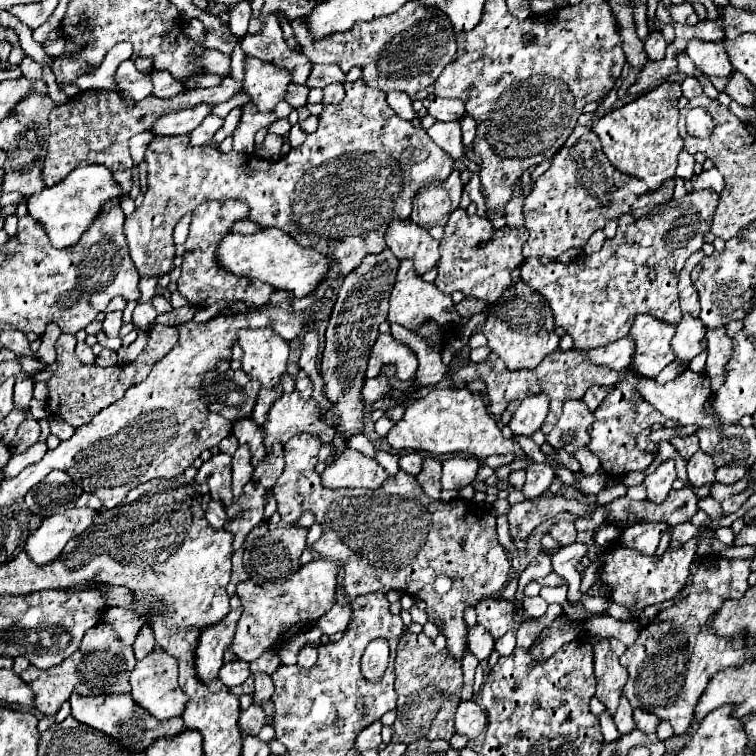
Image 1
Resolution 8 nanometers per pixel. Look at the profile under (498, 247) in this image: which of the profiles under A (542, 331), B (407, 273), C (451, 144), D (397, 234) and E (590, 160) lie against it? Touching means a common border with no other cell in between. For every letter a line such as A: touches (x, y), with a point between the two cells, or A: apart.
A: touches (500, 296)
B: touches (441, 290)
C: apart
D: touches (438, 253)
E: touches (525, 243)

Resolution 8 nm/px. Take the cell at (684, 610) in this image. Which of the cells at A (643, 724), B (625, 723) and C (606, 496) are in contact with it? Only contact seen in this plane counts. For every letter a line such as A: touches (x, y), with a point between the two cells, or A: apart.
A: touches (647, 712)
B: touches (627, 700)
C: apart

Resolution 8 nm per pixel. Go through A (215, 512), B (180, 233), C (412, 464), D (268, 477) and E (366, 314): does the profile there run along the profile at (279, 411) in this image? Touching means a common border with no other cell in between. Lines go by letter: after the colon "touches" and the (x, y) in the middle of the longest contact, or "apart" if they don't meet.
A: apart
B: apart
C: apart
D: touches (273, 445)
E: touches (330, 424)

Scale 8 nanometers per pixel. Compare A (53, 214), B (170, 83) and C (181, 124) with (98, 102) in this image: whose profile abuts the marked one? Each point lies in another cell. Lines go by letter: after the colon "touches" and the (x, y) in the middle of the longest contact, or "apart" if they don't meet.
A: touches (93, 164)
B: touches (168, 96)
C: touches (177, 110)

